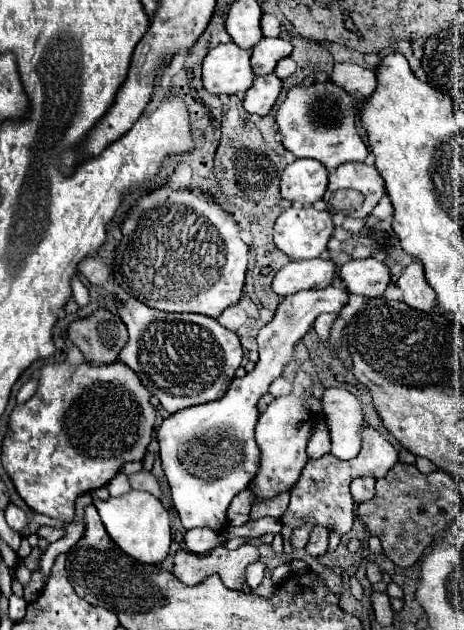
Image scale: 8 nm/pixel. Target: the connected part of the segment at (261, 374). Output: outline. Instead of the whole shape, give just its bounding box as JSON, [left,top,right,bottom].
[158,285,348,533]

